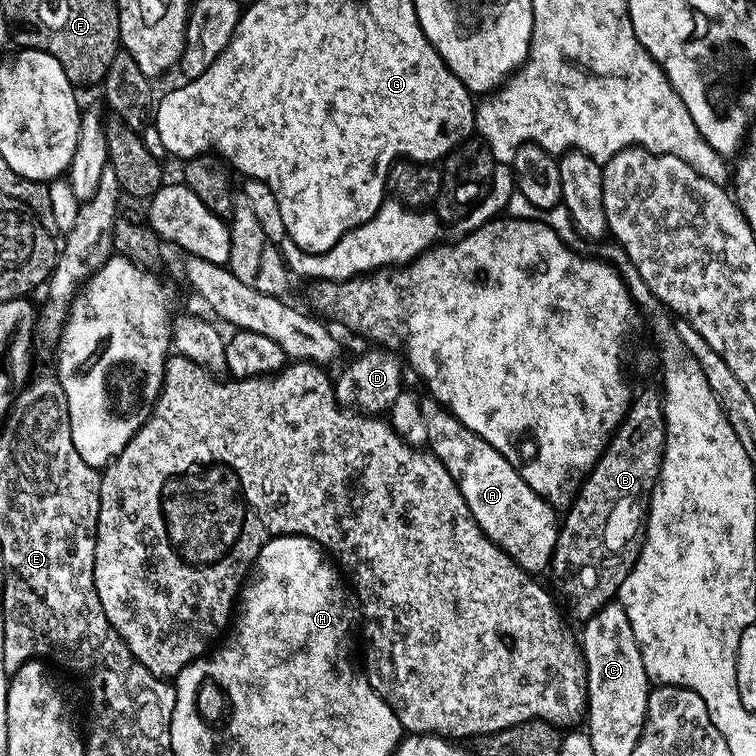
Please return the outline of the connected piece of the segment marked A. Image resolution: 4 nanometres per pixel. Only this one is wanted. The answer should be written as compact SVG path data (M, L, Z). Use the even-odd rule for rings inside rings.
M431 398L425 399L422 414L426 418L428 431L427 447L442 462L442 466L446 466L450 478L454 478L462 498L466 498L466 506L470 506L474 522L478 522L492 543L526 571L540 574L543 568L547 569L560 532L557 509L543 496L530 490L518 470L514 470L514 466L510 466L510 462L506 462L506 458L502 458L490 442L471 432L441 404Z

